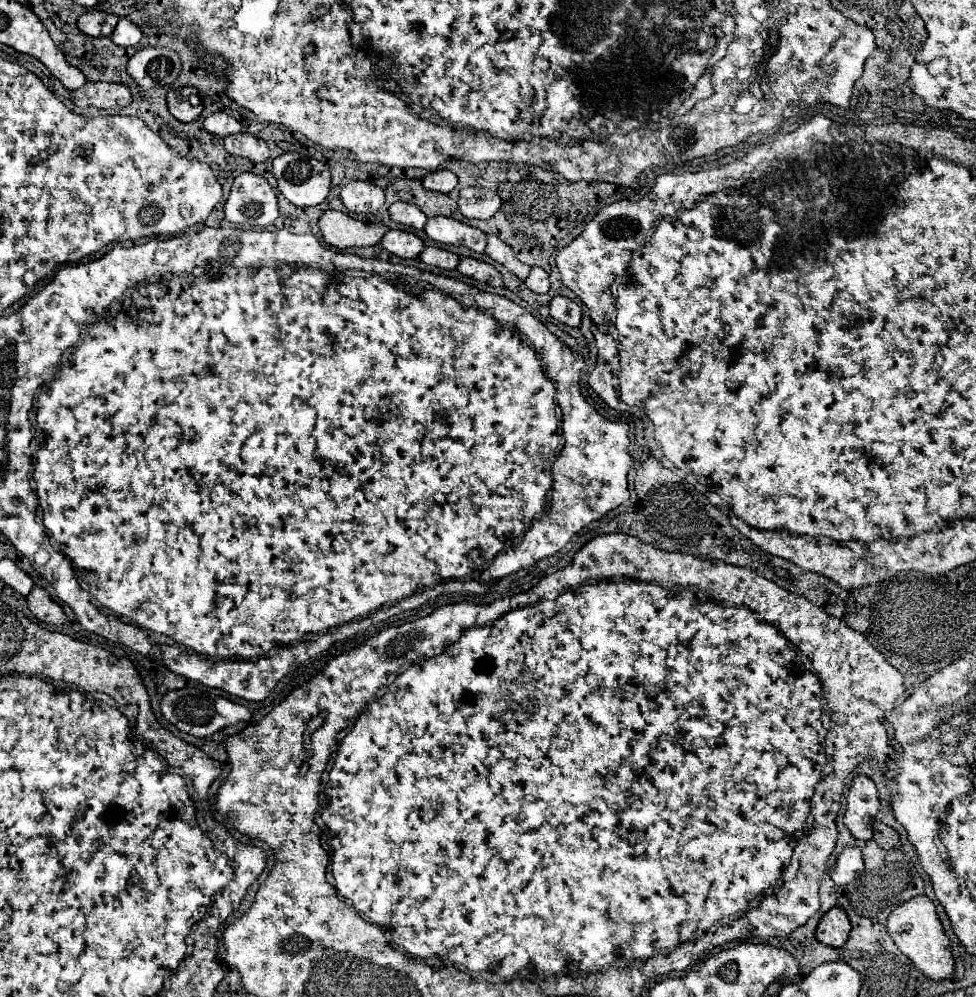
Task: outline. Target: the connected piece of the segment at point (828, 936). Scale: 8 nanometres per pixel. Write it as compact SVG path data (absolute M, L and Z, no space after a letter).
M832 907L824 913L816 927L816 939L830 947L842 947L850 935L850 919L840 907Z

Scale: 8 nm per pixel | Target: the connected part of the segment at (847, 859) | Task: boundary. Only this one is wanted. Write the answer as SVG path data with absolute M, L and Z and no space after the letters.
M846 847L846 849L840 853L840 857L838 857L838 861L836 861L836 865L834 865L830 877L834 879L836 885L846 885L846 883L850 883L858 873L862 873L862 869L864 869L864 861L862 861L860 849L858 849L858 847Z

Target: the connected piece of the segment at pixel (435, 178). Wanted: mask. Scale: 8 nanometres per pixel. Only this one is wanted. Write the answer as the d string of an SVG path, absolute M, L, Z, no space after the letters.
M434 171L434 173L428 173L424 179L422 179L422 185L430 191L438 191L438 193L450 193L456 185L458 185L458 177L452 173L452 171Z

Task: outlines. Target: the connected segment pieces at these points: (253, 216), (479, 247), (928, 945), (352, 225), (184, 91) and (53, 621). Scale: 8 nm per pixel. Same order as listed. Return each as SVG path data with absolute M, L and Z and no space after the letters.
M240 173L232 181L230 195L224 203L224 215L238 225L268 227L278 219L276 191L256 173Z
M432 217L424 227L426 235L444 245L462 245L470 251L482 253L486 247L486 233L450 217Z
M916 895L914 899L908 899L898 905L898 909L892 911L892 915L886 921L886 931L894 939L896 947L914 961L918 971L922 971L926 977L934 981L946 979L954 969L954 959L950 953L950 941L944 935L944 929L938 921L936 907L926 895Z
M326 211L318 221L322 239L338 249L368 247L380 243L388 227L358 221L342 211Z
M180 87L168 91L168 111L178 121L194 121L202 113L202 101L198 95L198 89L194 87Z
M34 587L32 593L26 597L30 611L36 615L36 619L50 623L50 625L64 625L66 615L62 607L50 599L50 595L42 587Z

